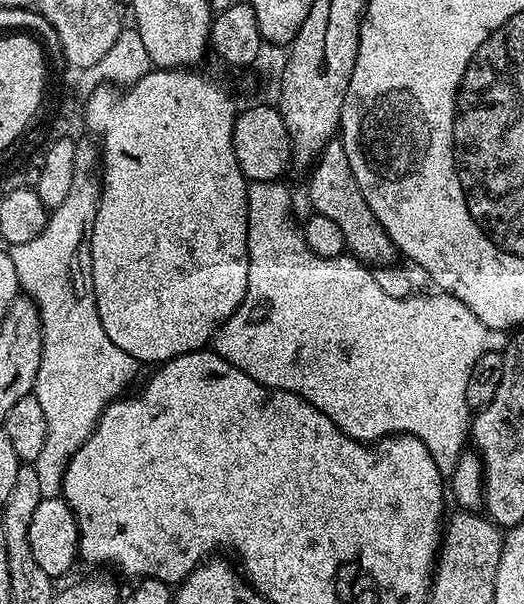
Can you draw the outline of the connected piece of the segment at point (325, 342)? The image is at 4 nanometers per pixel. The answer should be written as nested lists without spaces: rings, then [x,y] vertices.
[[[284,181],[275,182],[249,182],[247,192],[247,292],[239,304],[237,311],[216,330],[211,339],[213,353],[223,356],[227,364],[239,368],[239,372],[247,372],[251,380],[263,384],[268,390],[286,390],[297,394],[303,400],[307,400],[323,416],[327,416],[337,425],[337,428],[345,433],[348,438],[356,442],[376,444],[383,438],[395,434],[413,434],[423,444],[427,444],[427,452],[435,460],[437,467],[443,472],[451,472],[455,464],[461,459],[461,455],[467,446],[467,439],[471,434],[471,411],[467,404],[467,380],[471,380],[471,372],[475,364],[484,354],[501,352],[505,349],[507,334],[504,330],[492,330],[463,304],[453,294],[444,292],[432,292],[426,298],[410,296],[407,298],[396,298],[387,296],[383,288],[379,288],[379,280],[375,280],[373,270],[360,263],[352,256],[342,258],[330,258],[328,260],[315,256],[311,248],[307,248],[302,231],[293,223],[289,215],[289,190]]]

